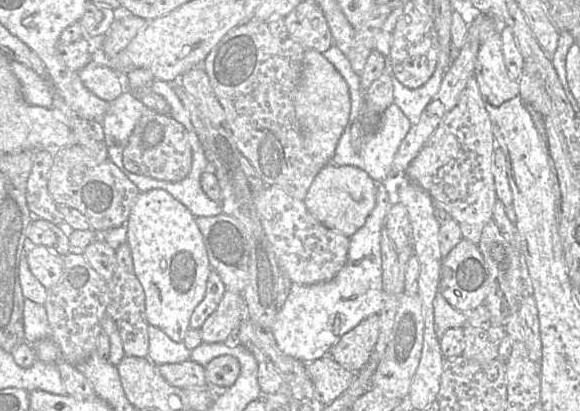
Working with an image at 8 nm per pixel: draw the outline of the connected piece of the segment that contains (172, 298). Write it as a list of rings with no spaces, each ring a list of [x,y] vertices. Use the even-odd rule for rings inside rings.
[[[163,189],[141,192],[126,222],[134,271],[145,293],[147,322],[163,330],[173,341],[183,342],[190,329],[190,317],[203,300],[211,272],[208,254],[195,216],[174,196]]]

